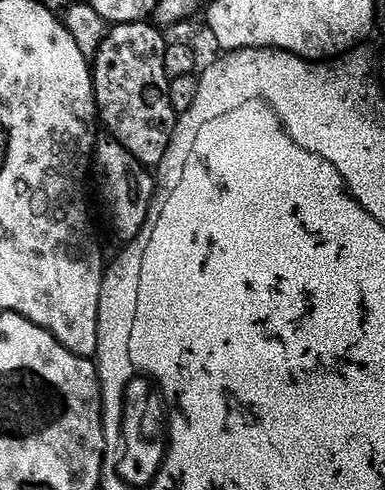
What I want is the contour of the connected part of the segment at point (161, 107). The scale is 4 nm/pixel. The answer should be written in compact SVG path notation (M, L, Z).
M148 21L115 24L95 57L92 73L99 122L108 126L107 134L111 138L117 139L127 151L134 153L136 160L149 169L159 168L162 157L166 157L166 149L172 140L178 118L174 105L170 105L170 76L166 73L164 60L169 40L164 39L159 30L163 31Z

